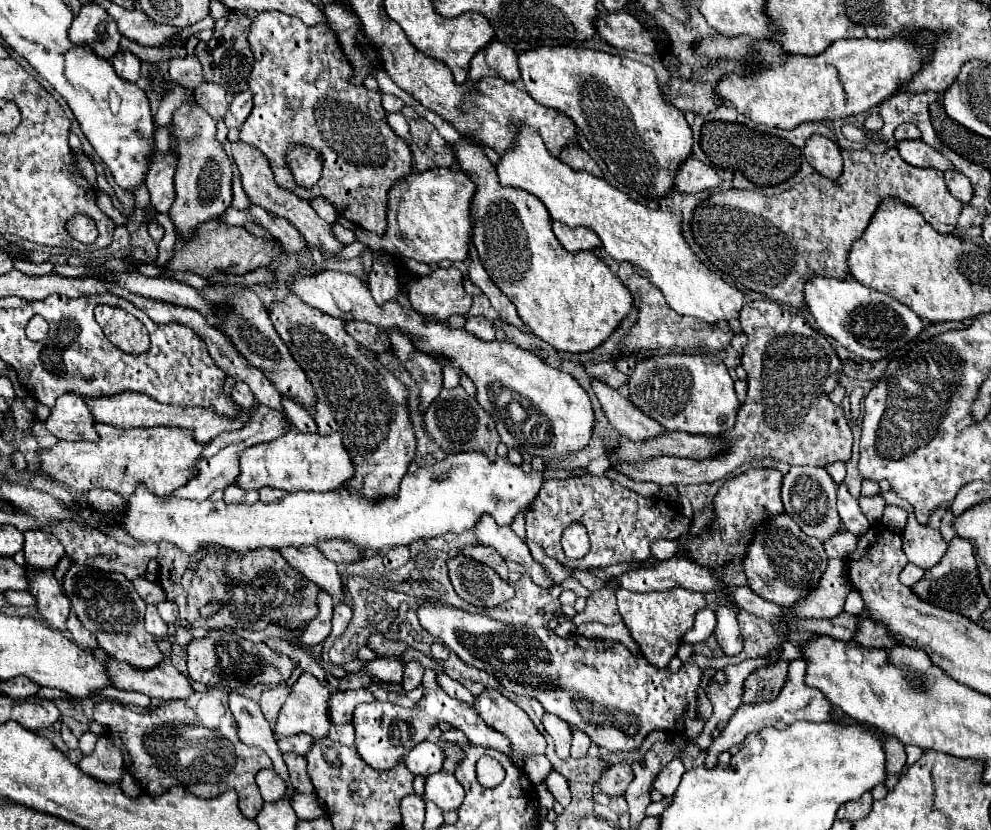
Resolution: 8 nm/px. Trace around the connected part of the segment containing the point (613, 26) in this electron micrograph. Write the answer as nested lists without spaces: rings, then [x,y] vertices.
[[[628,12],[600,14],[596,20],[596,30],[610,46],[618,50],[634,50],[640,54],[654,54],[656,42],[652,34]]]

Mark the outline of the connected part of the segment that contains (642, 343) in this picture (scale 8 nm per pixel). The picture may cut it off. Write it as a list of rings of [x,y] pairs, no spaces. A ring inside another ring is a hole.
[[[624,262],[620,264],[618,278],[632,290],[634,304],[638,310],[638,322],[630,330],[630,334],[624,338],[624,354],[634,354],[638,350],[672,350],[672,348],[682,348],[682,350],[692,350],[692,348],[710,348],[710,350],[722,350],[730,344],[734,332],[728,326],[728,322],[718,322],[718,326],[710,326],[708,322],[702,322],[698,318],[686,318],[680,314],[674,314],[670,306],[666,306],[666,300],[646,278],[640,274],[634,274],[632,266],[626,266]]]

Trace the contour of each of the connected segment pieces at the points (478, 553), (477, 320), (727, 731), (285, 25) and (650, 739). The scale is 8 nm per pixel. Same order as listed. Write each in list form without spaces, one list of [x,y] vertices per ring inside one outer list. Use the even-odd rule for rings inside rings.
[[[468,546],[464,550],[460,550],[462,554],[466,554],[468,558],[476,560],[476,562],[482,562],[486,566],[490,566],[492,570],[496,570],[504,580],[508,580],[508,566],[504,562],[504,558],[494,550],[494,548],[488,548],[488,546]]]
[[[474,316],[474,318],[468,318],[466,320],[466,326],[464,326],[468,332],[472,334],[478,334],[486,340],[494,340],[494,328],[492,328],[492,322],[486,320],[484,316]]]
[[[802,658],[802,660],[792,660],[790,664],[790,674],[788,674],[788,680],[786,680],[786,686],[782,688],[782,692],[778,694],[778,698],[774,702],[762,702],[762,704],[754,704],[754,706],[746,706],[742,704],[738,708],[738,712],[732,716],[732,720],[726,724],[726,728],[718,734],[718,738],[714,738],[714,742],[708,746],[706,750],[706,760],[704,760],[704,766],[710,770],[710,768],[716,768],[718,766],[718,756],[720,752],[726,752],[730,750],[732,746],[736,744],[742,744],[744,738],[754,732],[754,730],[762,730],[766,726],[774,726],[776,722],[784,722],[784,724],[792,724],[796,720],[808,720],[808,722],[826,722],[826,720],[832,720],[834,716],[834,706],[830,704],[830,700],[826,698],[826,694],[822,694],[822,690],[818,688],[812,688],[804,682],[804,676],[806,676],[806,668],[808,668],[808,662]]]
[[[260,12],[256,18],[252,18],[248,42],[254,52],[254,68],[248,80],[250,90],[254,94],[254,108],[246,122],[240,126],[240,138],[244,142],[250,142],[254,148],[262,150],[262,154],[266,154],[274,172],[274,180],[280,188],[286,188],[304,200],[322,196],[336,206],[340,216],[352,220],[364,230],[382,236],[388,226],[388,192],[396,182],[404,180],[412,172],[412,152],[408,144],[390,130],[386,122],[386,110],[380,102],[380,94],[366,90],[364,84],[352,84],[354,70],[338,38],[326,22],[308,28],[302,20],[286,16],[282,12]],[[290,142],[308,144],[314,150],[318,150],[324,158],[322,178],[310,190],[296,186],[286,166],[286,150]]]
[[[663,730],[652,731],[644,740],[641,747],[638,749],[638,754],[642,755],[642,766],[644,766],[644,756],[646,752],[652,747],[652,744],[656,742],[665,742],[668,739],[668,734]]]

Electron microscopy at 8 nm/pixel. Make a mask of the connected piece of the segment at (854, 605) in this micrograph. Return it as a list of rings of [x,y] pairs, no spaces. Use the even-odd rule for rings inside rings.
[[[851,588],[851,591],[849,592],[845,606],[844,611],[848,612],[850,615],[858,615],[862,612],[864,609],[864,602],[859,594],[859,592],[855,588]]]

